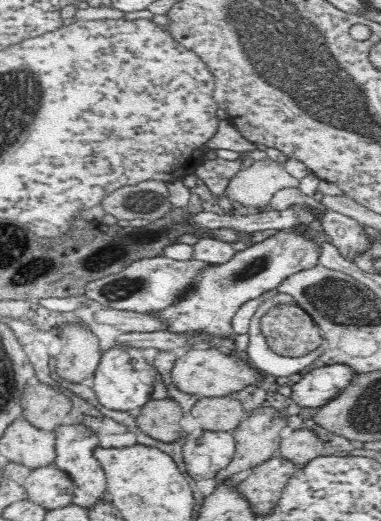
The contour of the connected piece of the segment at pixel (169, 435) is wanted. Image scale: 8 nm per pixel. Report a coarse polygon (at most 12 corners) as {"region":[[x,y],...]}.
{"region":[[172,397],[150,399],[135,421],[164,443],[184,436],[184,415]]}

